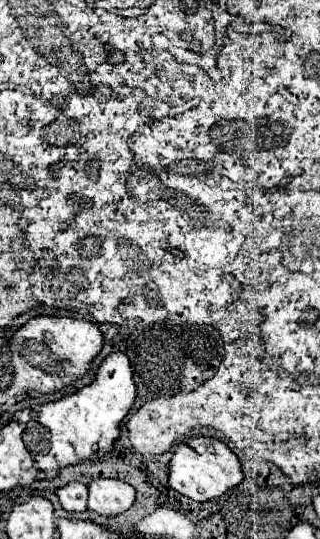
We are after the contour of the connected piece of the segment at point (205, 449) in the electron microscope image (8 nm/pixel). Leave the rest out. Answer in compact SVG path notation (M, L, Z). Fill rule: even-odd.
M193 437L187 443L175 447L173 459L169 463L169 485L177 493L197 503L205 503L235 489L241 481L243 481L243 471L237 461L237 455L223 441L215 437Z

